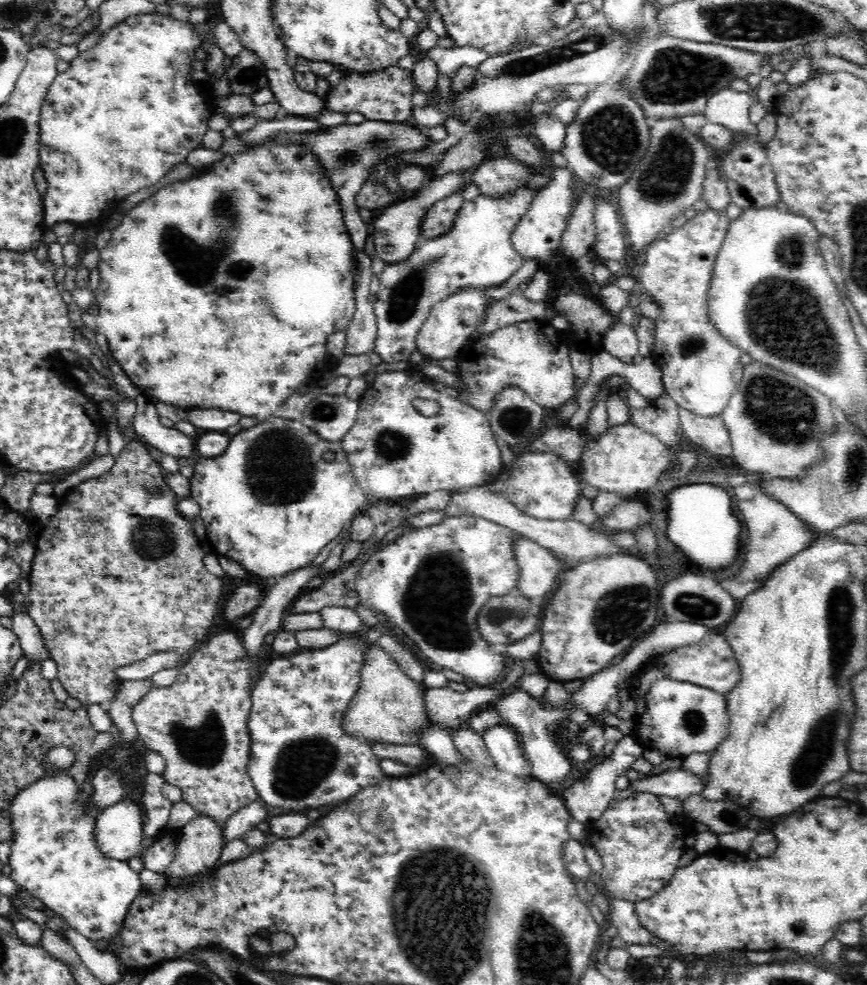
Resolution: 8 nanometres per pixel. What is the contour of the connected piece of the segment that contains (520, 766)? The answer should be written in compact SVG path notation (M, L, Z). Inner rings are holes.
M499 723L486 730L482 738L496 768L520 778L534 776L535 765L524 756L519 736L513 728Z

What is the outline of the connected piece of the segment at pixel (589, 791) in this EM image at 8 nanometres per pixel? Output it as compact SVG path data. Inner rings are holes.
M624 735L613 748L610 757L605 758L604 762L596 764L582 780L578 780L568 788L564 788L562 796L572 818L585 826L593 820L598 820L608 810L608 806L614 799L614 792L617 789L616 779L622 776L626 770L630 771L632 764L643 756L645 749L646 747L634 735Z

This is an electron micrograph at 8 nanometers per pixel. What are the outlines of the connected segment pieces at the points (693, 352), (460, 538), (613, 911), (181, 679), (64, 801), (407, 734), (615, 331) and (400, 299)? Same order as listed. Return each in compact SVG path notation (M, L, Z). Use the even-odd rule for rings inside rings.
M707 209L687 220L683 226L669 229L644 250L646 260L637 276L637 281L642 284L644 291L651 294L659 306L658 316L654 320L656 333L650 356L661 368L665 394L681 408L709 418L721 416L734 394L734 370L738 368L742 354L741 350L726 340L707 318L707 292L712 284L714 263L731 221L725 212Z
M472 515L445 516L444 520L440 521L440 524L432 524L432 526L424 526L424 528L410 527L410 529L396 541L386 544L386 546L378 552L372 554L372 556L370 556L370 558L368 558L364 563L364 566L361 566L358 576L355 578L356 590L359 594L359 602L376 613L382 612L382 614L386 614L386 616L394 622L395 626L402 628L402 630L410 636L410 639L418 644L418 648L420 648L422 654L430 659L433 667L437 667L437 670L441 667L458 672L458 674L465 676L467 683L472 686L494 686L494 684L498 684L502 681L502 677L509 670L508 667L511 660L502 652L501 648L491 646L489 642L486 642L486 640L481 636L477 624L478 612L480 612L480 608L482 608L488 600L496 596L508 594L513 588L516 589L516 586L518 586L520 567L518 567L518 563L516 563L516 555L514 555L514 542L516 542L516 538L520 538L520 536L520 533L502 527L500 524L496 524L491 520Z
M620 898L609 900L608 919L618 929L617 934L627 944L652 944L653 935L640 924L636 916L636 904Z
M241 633L216 634L185 657L172 686L153 687L132 711L140 740L149 750L160 752L166 761L165 782L178 786L182 790L182 800L191 804L199 815L208 815L223 826L241 808L260 800L247 773L251 760L248 716L252 708L252 690L257 682L252 666L253 660L244 649Z
M70 773L44 777L20 790L10 803L13 836L10 840L9 865L12 879L18 887L26 889L37 900L42 900L47 909L63 916L80 934L110 949L123 927L126 913L140 894L142 883L140 875L128 865L128 861L107 857L100 851L94 836L96 816L100 809L88 809L92 792L92 779L88 778L83 785L78 785Z
M370 627L363 632L367 635L369 652L365 655L365 666L360 670L360 689L348 704L342 728L354 737L378 741L381 745L418 746L418 736L430 724L424 686L405 675L395 660L377 644L381 637L378 628Z
M616 316L616 324L610 326L603 338L603 350L607 350L626 364L632 363L640 346L635 329L636 325L622 323Z
M522 187L514 192L508 192L506 196L496 199L494 196L478 195L474 200L465 201L462 209L458 212L454 224L448 232L428 239L422 246L414 248L406 260L387 264L379 280L378 300L374 300L375 315L377 318L377 339L373 351L384 362L408 361L416 348L417 334L420 332L424 321L428 318L432 307L440 301L452 296L462 288L475 288L485 290L488 287L496 287L504 284L508 278L518 272L518 268L525 261L518 256L511 243L511 234L514 227L520 222L522 216L532 206L532 200L536 190L532 187Z

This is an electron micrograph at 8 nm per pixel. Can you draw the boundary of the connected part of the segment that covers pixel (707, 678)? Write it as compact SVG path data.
M706 634L702 637L698 644L692 644L684 647L679 647L664 656L658 656L654 660L646 663L639 673L634 673L632 680L629 682L628 690L631 697L642 697L646 700L646 695L651 684L656 683L663 678L670 680L678 680L704 686L715 692L726 695L731 692L740 681L741 668L738 660L735 658L735 653L731 650L729 642L720 634Z

